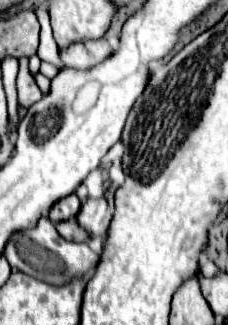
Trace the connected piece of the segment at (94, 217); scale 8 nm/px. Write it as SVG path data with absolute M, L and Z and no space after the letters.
M88 198L82 204L76 220L88 232L90 238L94 238L94 236L104 238L110 228L110 222L112 222L112 214L108 212L106 198Z

